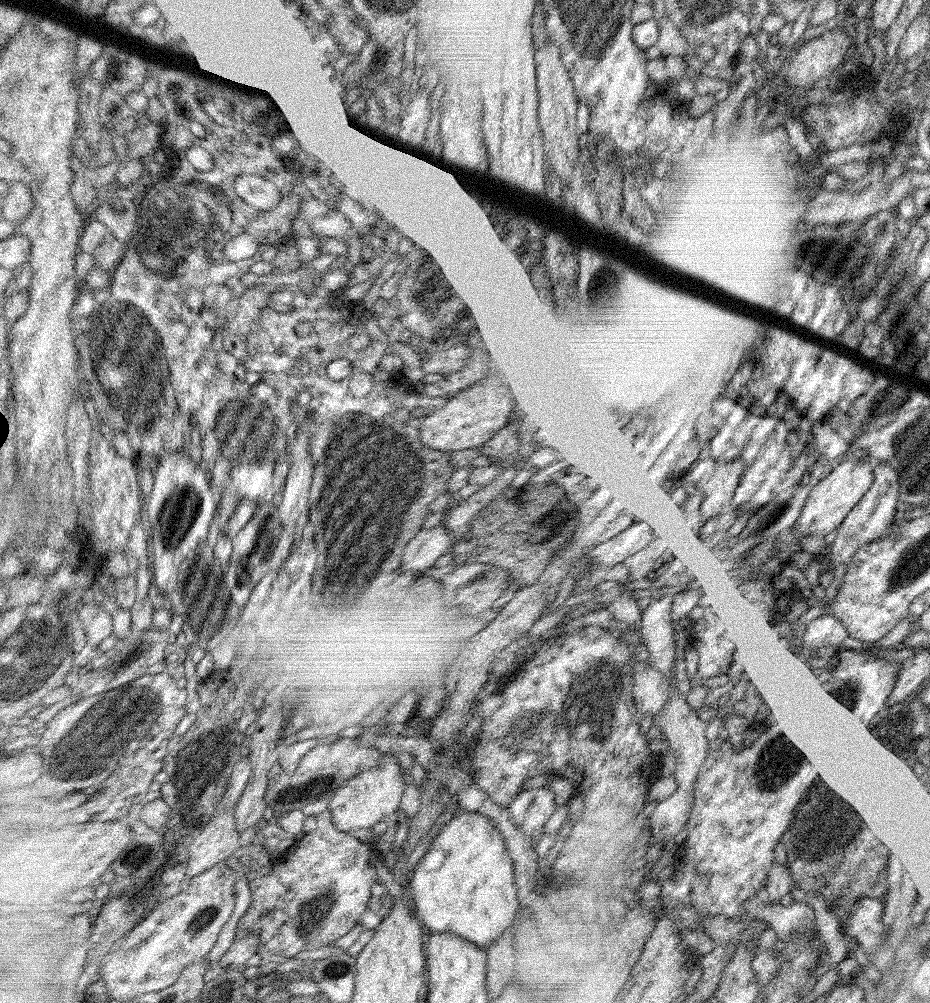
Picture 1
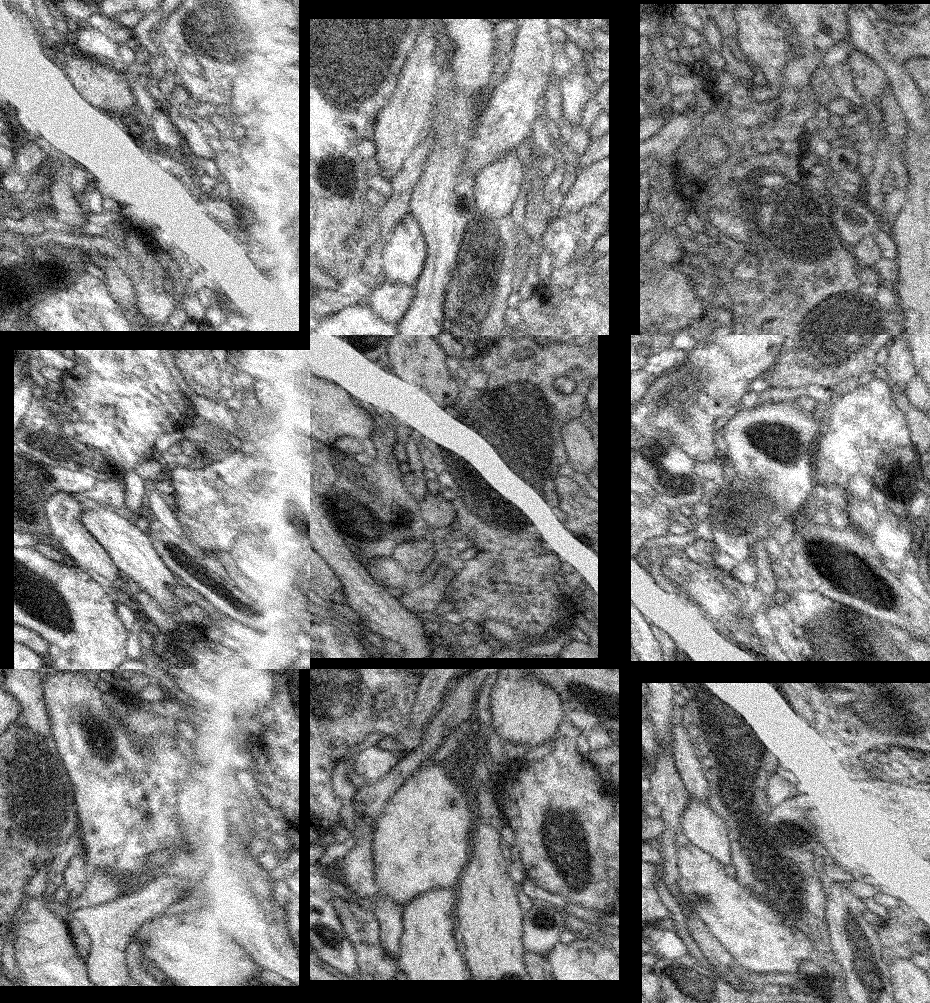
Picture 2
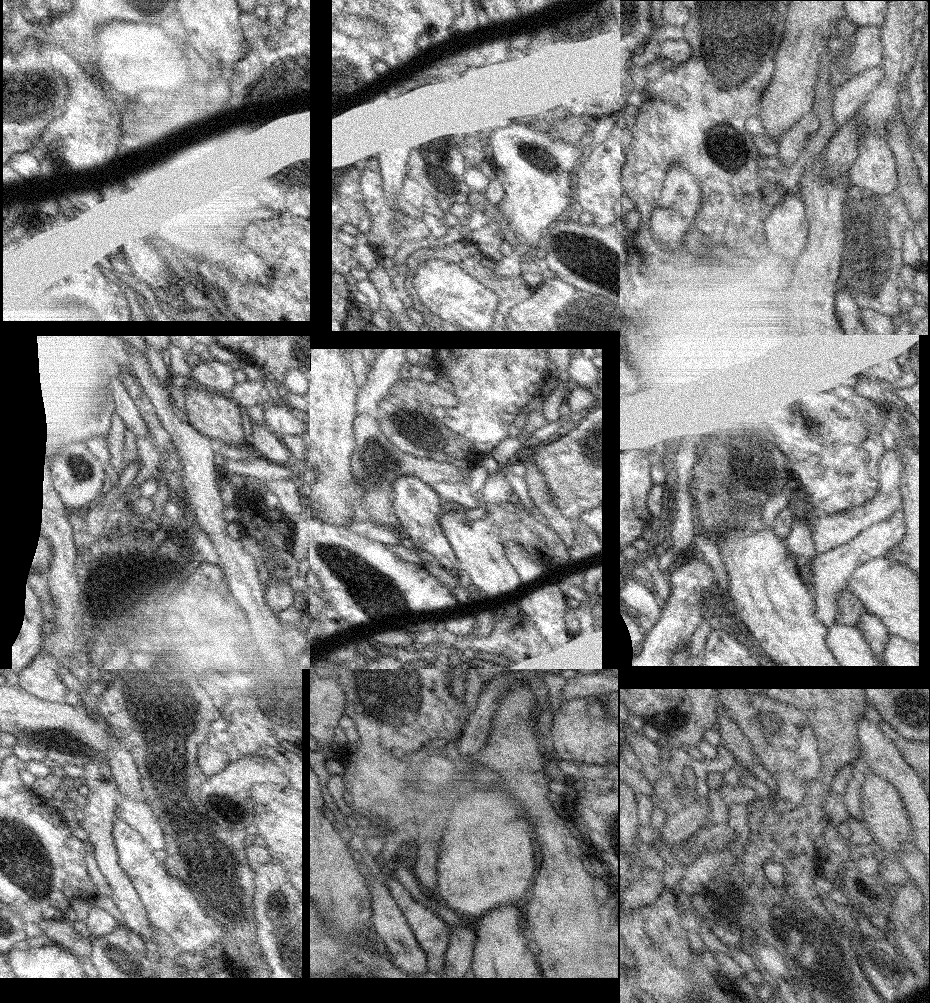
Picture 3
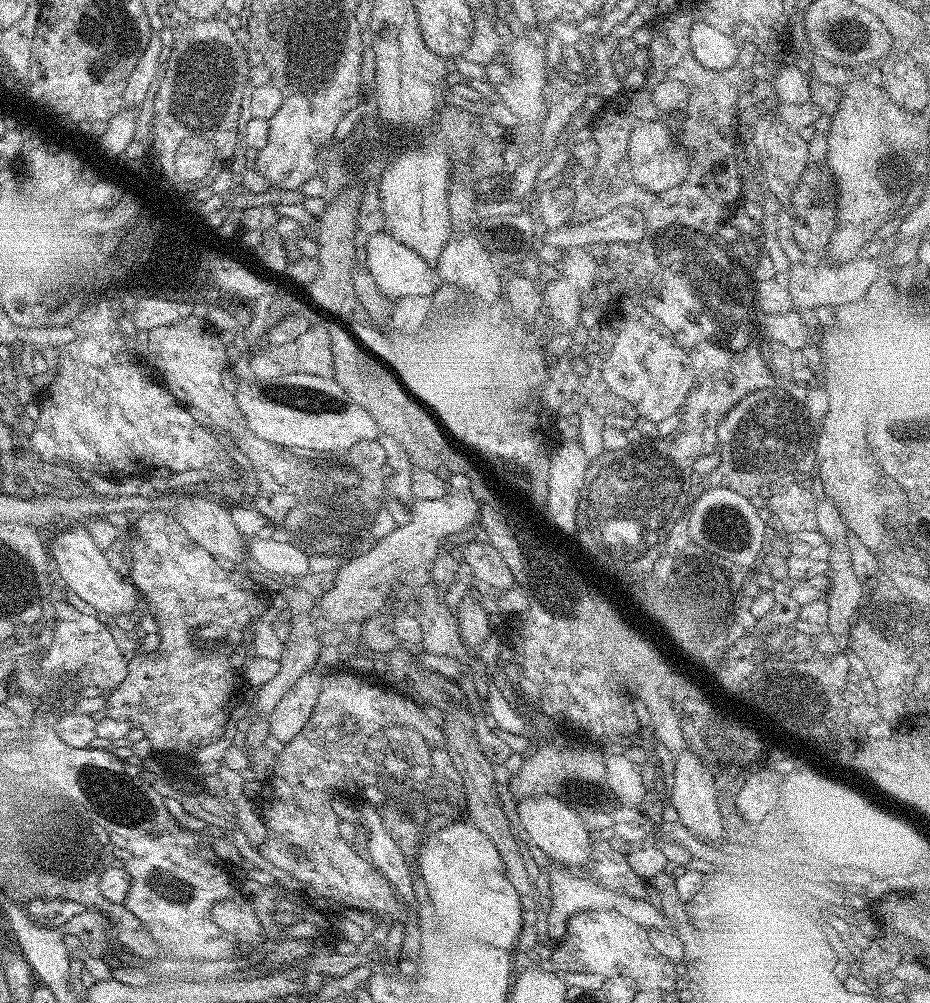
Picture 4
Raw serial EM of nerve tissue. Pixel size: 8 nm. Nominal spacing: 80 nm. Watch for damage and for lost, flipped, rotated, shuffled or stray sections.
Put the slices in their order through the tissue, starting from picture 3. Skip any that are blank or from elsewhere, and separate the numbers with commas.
3, 2, 1, 4

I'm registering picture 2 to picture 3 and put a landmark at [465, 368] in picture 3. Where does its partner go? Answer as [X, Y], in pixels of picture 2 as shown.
[98, 393]

